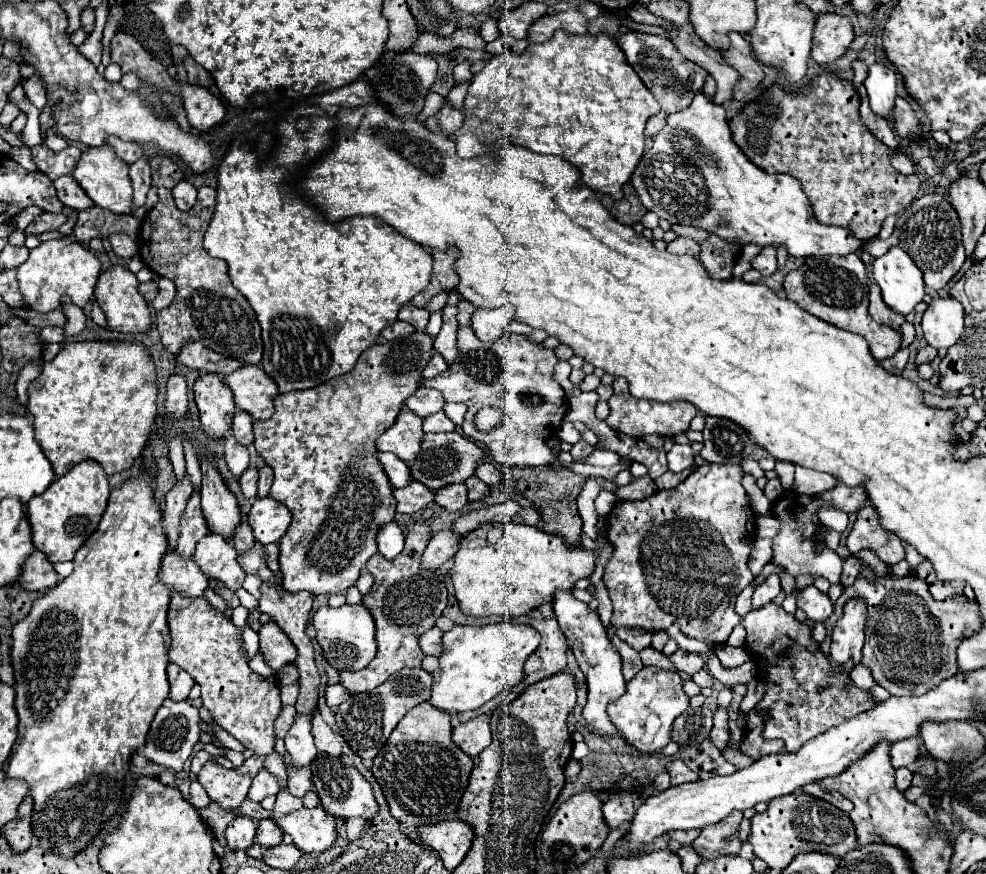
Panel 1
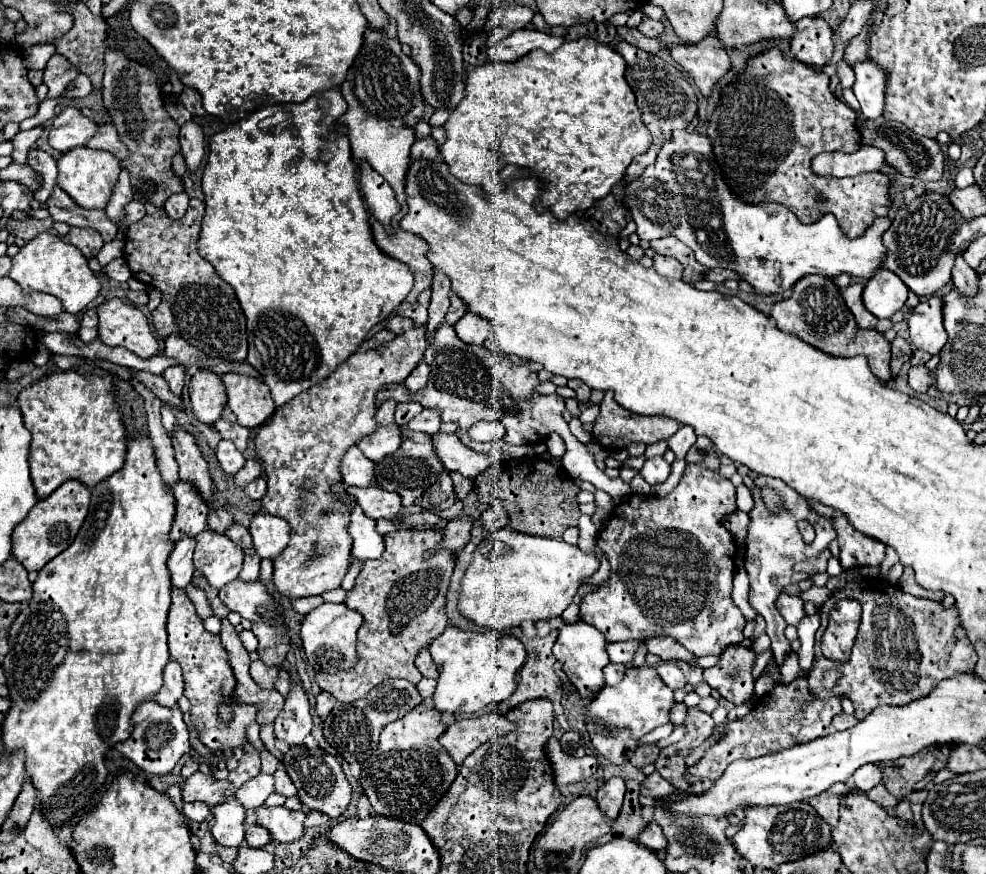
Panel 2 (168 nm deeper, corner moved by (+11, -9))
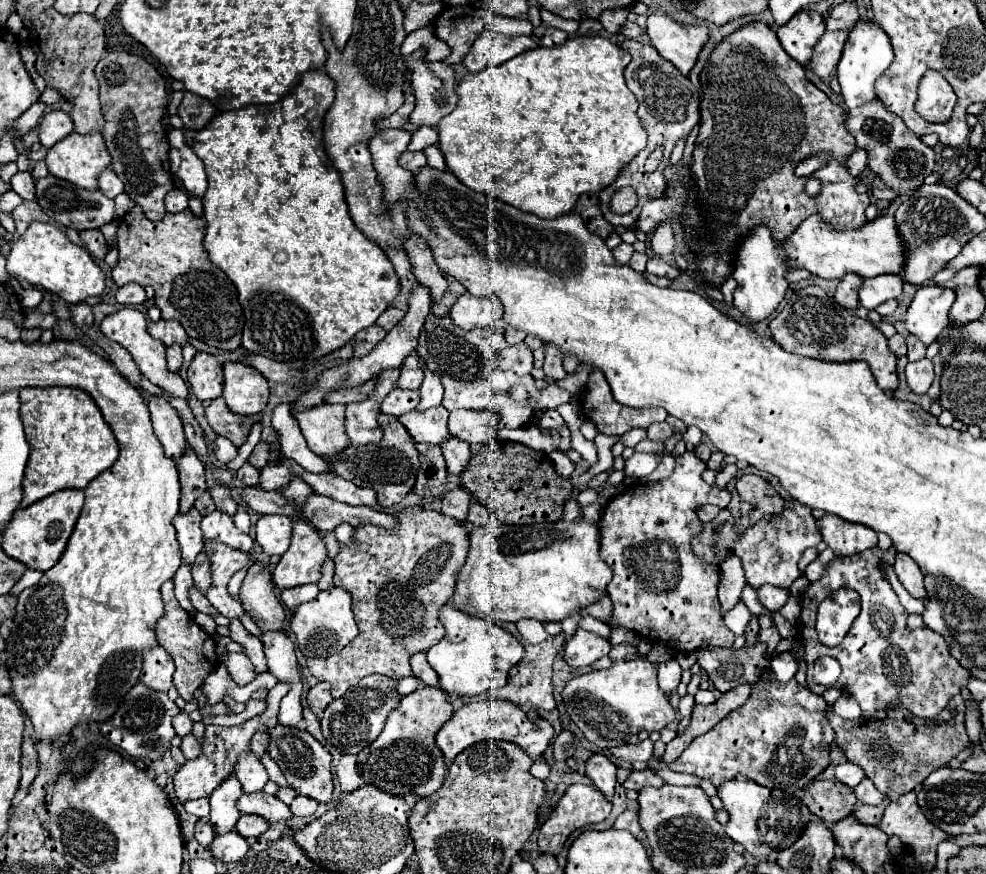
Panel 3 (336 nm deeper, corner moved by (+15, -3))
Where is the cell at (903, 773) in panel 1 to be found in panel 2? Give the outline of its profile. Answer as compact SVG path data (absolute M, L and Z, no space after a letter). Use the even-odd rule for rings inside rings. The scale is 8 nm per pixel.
M880 783L880 785L876 785L876 787L872 787L870 791L866 791L866 797L868 797L870 801L878 803L880 807L884 807L886 811L892 811L892 809L898 805L898 799L896 799L896 797L892 797L892 795L888 795L882 783Z

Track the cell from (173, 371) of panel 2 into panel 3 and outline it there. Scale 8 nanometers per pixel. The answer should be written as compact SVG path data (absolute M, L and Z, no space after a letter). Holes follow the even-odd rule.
M168 347L166 349L166 359L168 359L168 369L172 373L178 373L182 367L182 349L180 347Z

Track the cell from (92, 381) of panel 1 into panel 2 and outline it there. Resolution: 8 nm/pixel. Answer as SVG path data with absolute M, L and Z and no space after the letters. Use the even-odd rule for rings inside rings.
M74 371L52 373L18 395L26 429L32 433L30 477L36 497L46 499L62 483L76 479L94 487L124 465L126 427L112 395L112 377L84 377Z

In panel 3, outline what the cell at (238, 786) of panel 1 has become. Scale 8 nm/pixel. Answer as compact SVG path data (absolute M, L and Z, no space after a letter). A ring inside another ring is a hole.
M276 683L270 689L270 699L268 699L268 707L262 715L252 717L248 721L244 721L242 725L234 725L234 727L220 727L220 725L208 725L206 733L204 733L204 749L202 755L198 755L192 761L186 761L174 775L174 791L176 797L184 803L188 799L198 799L198 797L208 797L212 795L212 791L224 781L228 779L228 775L234 773L234 767L238 763L240 753L250 749L250 741L254 737L256 731L268 731L268 727L276 727L278 725L278 703L280 699L288 693L288 685L284 683Z

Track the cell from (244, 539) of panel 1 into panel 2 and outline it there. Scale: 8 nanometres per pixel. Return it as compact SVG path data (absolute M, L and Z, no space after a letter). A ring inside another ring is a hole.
M212 507L208 513L208 529L218 531L218 533L226 533L228 525L232 523L232 515L226 511L226 507Z

